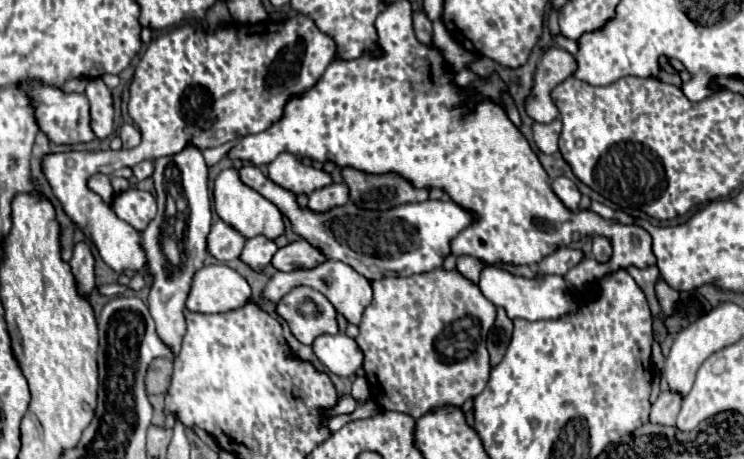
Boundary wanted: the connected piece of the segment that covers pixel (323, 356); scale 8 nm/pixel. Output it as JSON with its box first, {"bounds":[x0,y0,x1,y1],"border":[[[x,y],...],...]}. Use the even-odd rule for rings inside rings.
{"bounds":[314,332,364,376],"border":[[[342,332],[318,336],[314,340],[314,352],[322,364],[338,376],[352,376],[362,366],[364,358],[356,340]]]}

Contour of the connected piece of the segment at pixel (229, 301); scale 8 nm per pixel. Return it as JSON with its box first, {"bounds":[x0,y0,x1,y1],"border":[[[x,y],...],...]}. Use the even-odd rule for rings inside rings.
{"bounds":[188,264,250,314],"border":[[[210,264],[194,274],[188,294],[188,310],[202,314],[228,312],[250,298],[248,282],[230,266]]]}

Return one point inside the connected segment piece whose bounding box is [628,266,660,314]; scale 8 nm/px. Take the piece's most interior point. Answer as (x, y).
(646, 279)

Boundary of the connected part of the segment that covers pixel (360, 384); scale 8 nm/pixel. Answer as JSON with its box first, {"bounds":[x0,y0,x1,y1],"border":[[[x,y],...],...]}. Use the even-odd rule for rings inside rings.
{"bounds":[351,377,370,402],"border":[[[357,377],[352,384],[351,396],[356,401],[364,402],[370,397],[370,388],[365,377]]]}

